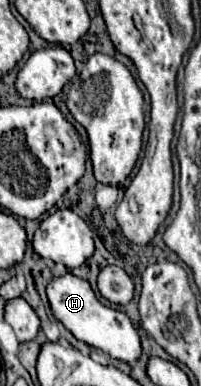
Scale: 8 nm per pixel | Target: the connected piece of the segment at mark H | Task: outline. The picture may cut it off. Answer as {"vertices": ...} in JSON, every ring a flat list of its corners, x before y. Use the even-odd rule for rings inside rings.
{"vertices":[[67,272,63,276,57,276,47,284,47,298,49,298,49,304,51,304,53,316,59,322,63,322,65,328,71,330,77,340,83,340,89,346,95,346,95,348,103,350,105,354,109,354,117,360,135,362,141,356,139,334,137,334,135,326,131,324,131,320,127,318,127,314,101,304,87,280,77,278,71,272]]}

